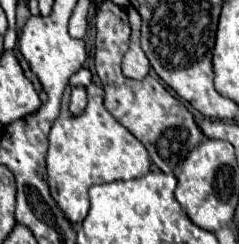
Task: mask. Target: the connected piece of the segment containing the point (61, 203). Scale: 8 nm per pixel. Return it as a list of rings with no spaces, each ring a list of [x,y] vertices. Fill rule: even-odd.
[[[90,84],[90,102],[84,116],[72,118],[68,112],[70,86],[66,86],[62,96],[62,110],[58,120],[50,130],[50,148],[46,154],[48,186],[50,194],[56,200],[58,208],[72,224],[80,224],[88,214],[88,188],[94,184],[114,182],[114,180],[132,180],[150,172],[150,158],[146,160],[146,148],[138,142],[102,104],[104,90],[96,84]]]

